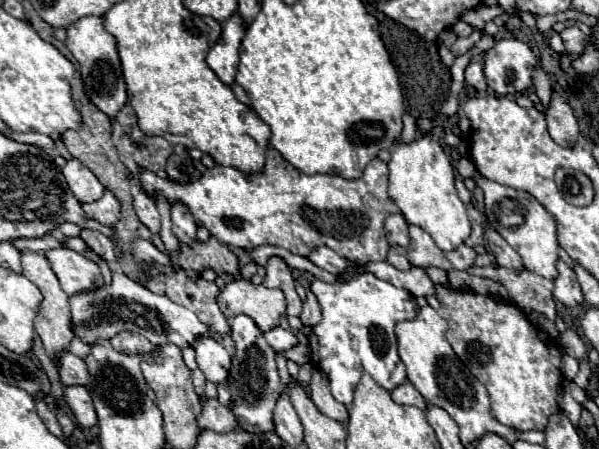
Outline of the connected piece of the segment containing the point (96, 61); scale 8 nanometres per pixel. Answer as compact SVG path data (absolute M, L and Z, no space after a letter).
M96 16L80 18L76 24L70 24L66 28L66 32L68 32L66 48L72 52L72 56L80 64L84 90L86 90L90 102L100 112L110 116L110 120L112 120L122 110L122 106L126 104L126 84L124 84L122 72L120 72L120 78L116 76L118 70L120 70L120 60L118 60L118 50L116 50L114 36L104 30L102 18L96 18Z

